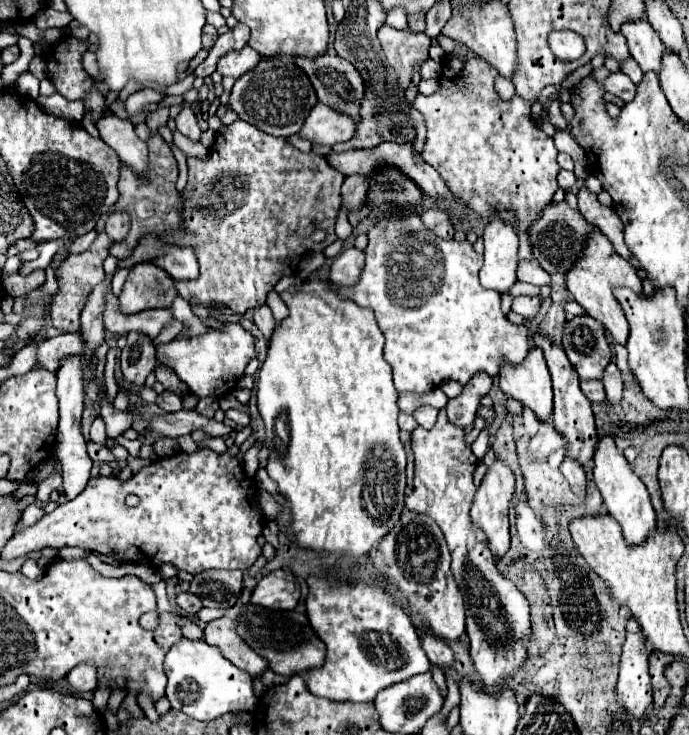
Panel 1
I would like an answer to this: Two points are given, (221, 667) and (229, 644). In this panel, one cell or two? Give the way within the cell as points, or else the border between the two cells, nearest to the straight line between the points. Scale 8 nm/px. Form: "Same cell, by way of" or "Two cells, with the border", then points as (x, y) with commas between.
Two cells, with the border (202, 636), (208, 644), (220, 648), (220, 652), (234, 666), (244, 670), (254, 679)

